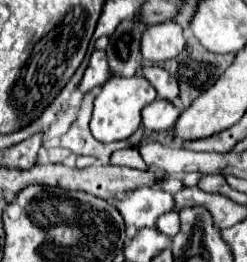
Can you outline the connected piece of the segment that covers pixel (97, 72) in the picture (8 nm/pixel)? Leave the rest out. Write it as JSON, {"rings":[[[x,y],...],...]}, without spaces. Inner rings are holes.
{"rings":[[[96,49],[92,53],[92,59],[90,59],[90,65],[82,77],[82,83],[80,83],[80,91],[82,93],[88,93],[92,91],[94,87],[100,87],[104,85],[104,81],[108,81],[108,77],[112,77],[112,69],[108,69],[108,57],[104,57],[104,51],[102,49]]]}

